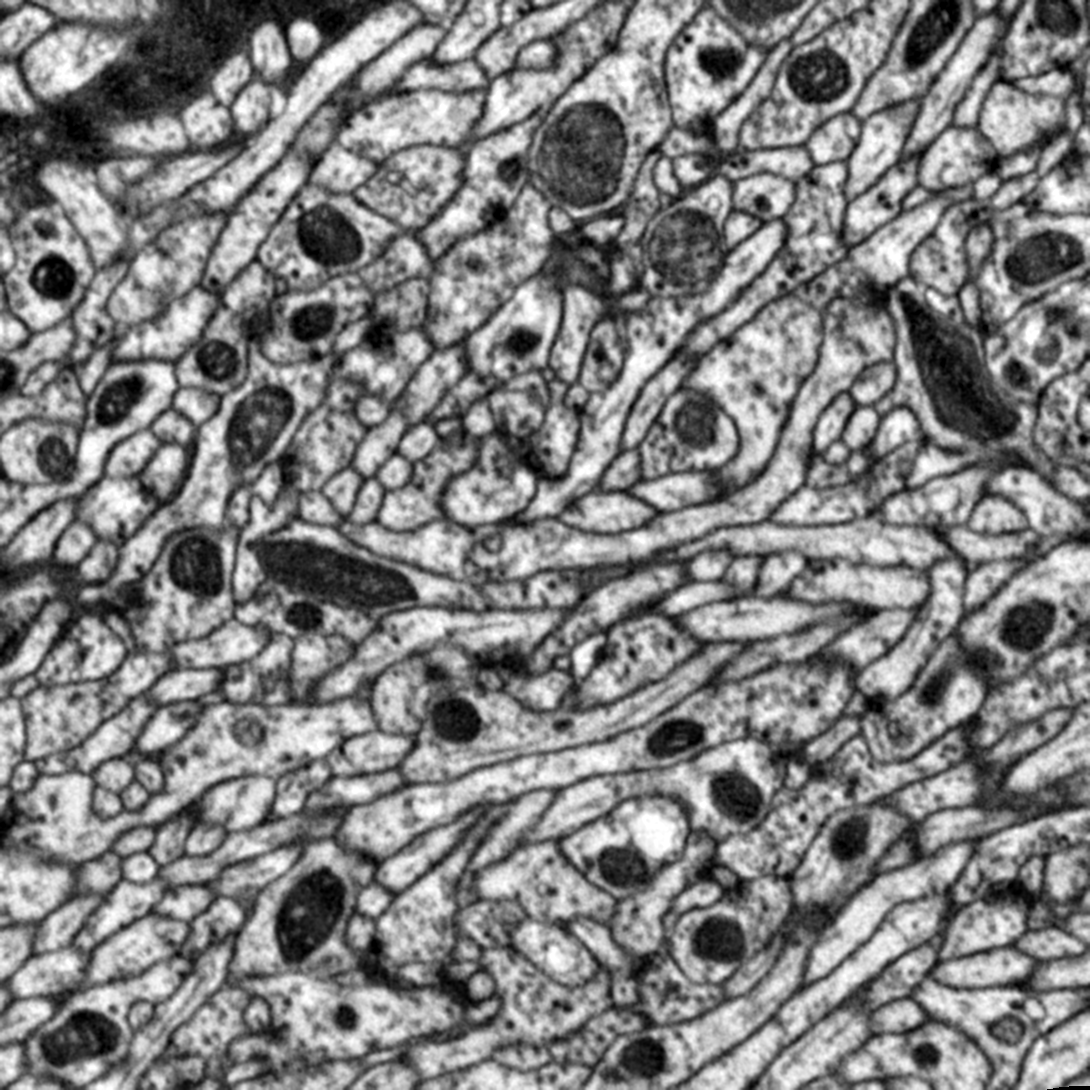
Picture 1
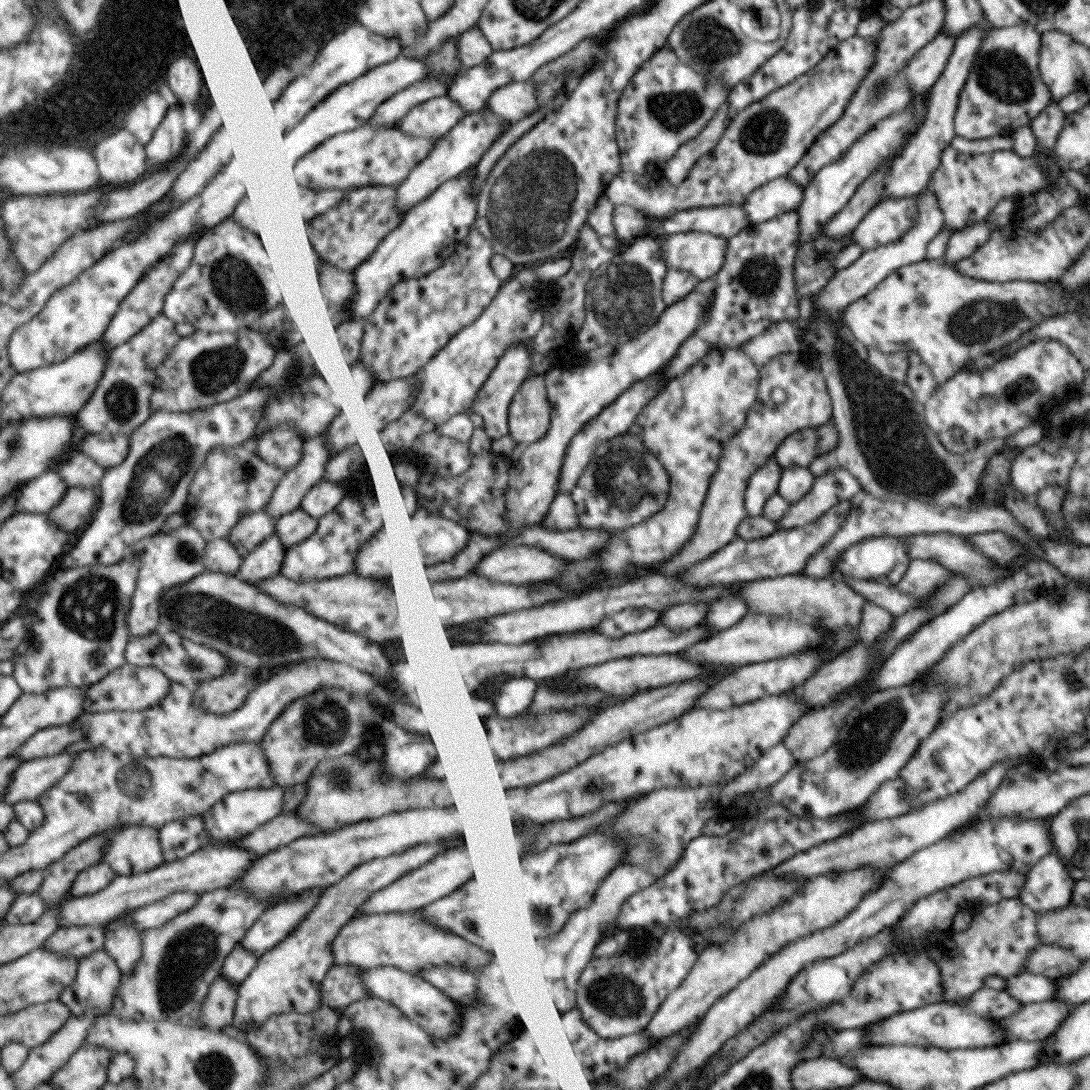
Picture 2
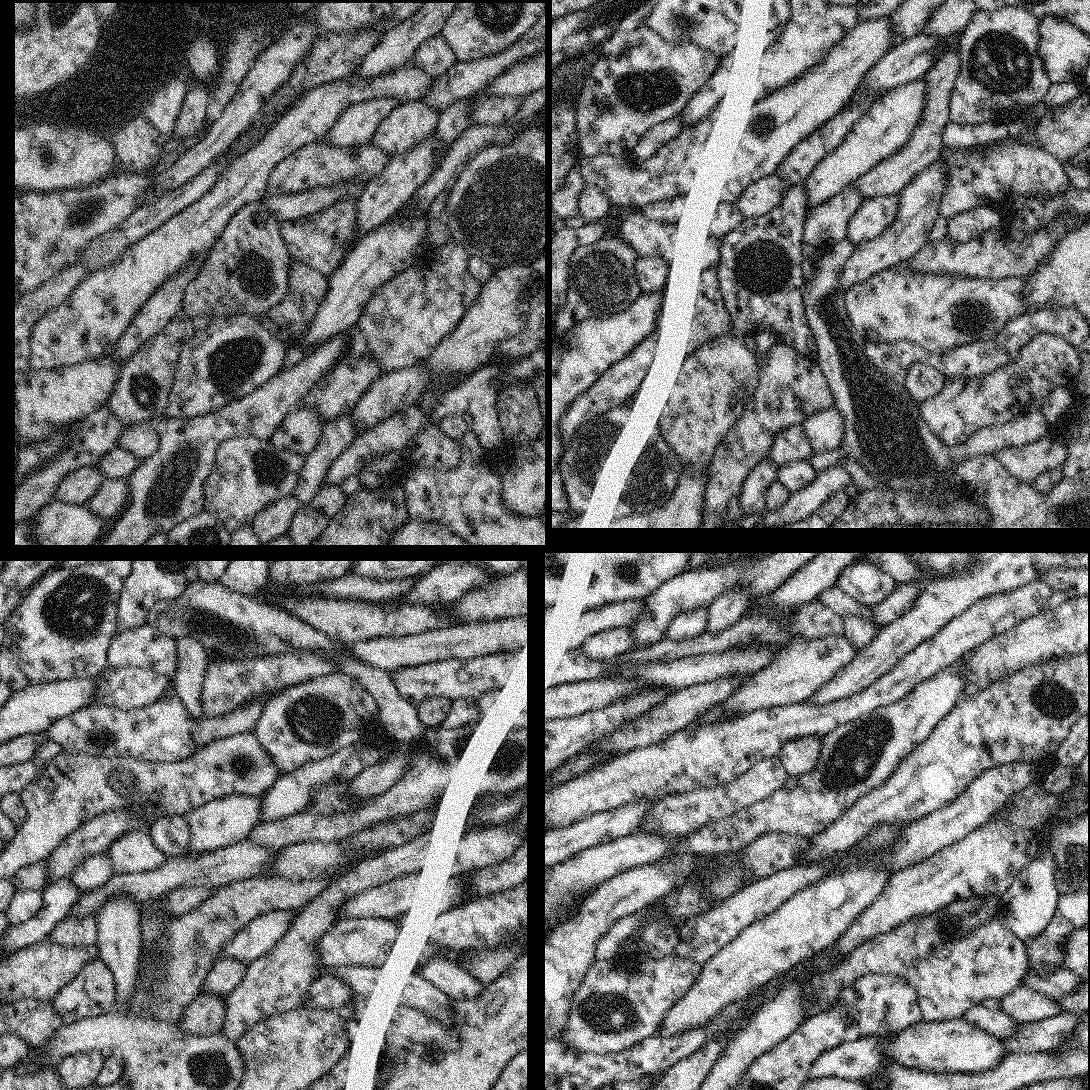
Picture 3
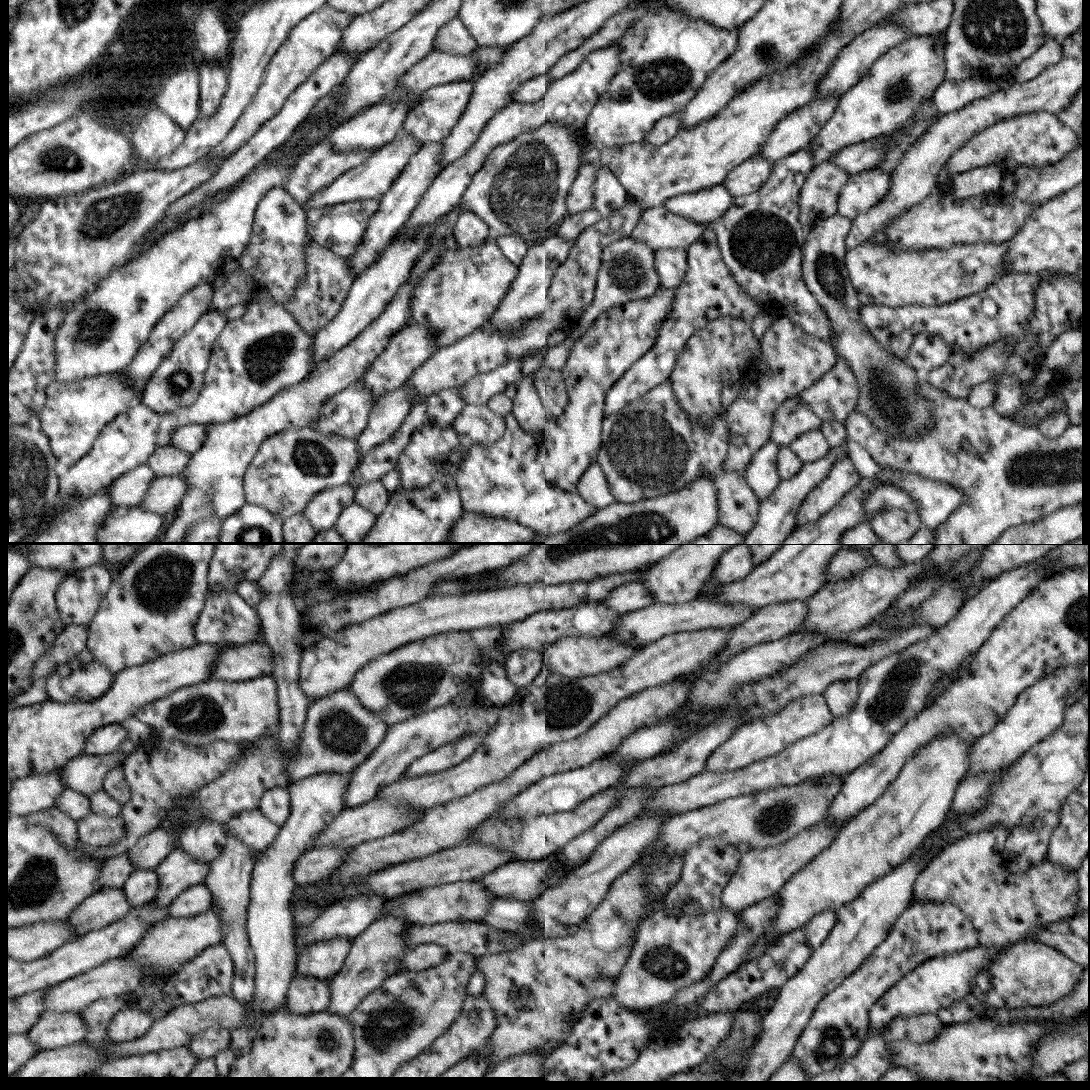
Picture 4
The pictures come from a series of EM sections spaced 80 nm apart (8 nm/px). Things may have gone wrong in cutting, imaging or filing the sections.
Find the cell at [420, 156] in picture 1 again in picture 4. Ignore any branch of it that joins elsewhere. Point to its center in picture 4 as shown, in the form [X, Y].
[341, 228]

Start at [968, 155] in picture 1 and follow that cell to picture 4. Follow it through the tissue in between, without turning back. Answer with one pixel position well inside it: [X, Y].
[861, 190]

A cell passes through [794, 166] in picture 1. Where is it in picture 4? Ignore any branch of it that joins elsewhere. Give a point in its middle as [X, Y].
[705, 206]

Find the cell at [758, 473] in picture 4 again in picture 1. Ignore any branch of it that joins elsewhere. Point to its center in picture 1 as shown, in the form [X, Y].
[830, 424]

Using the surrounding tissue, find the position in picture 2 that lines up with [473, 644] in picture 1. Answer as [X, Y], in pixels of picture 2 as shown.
[362, 701]

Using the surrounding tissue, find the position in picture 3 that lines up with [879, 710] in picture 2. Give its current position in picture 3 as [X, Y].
[867, 729]

